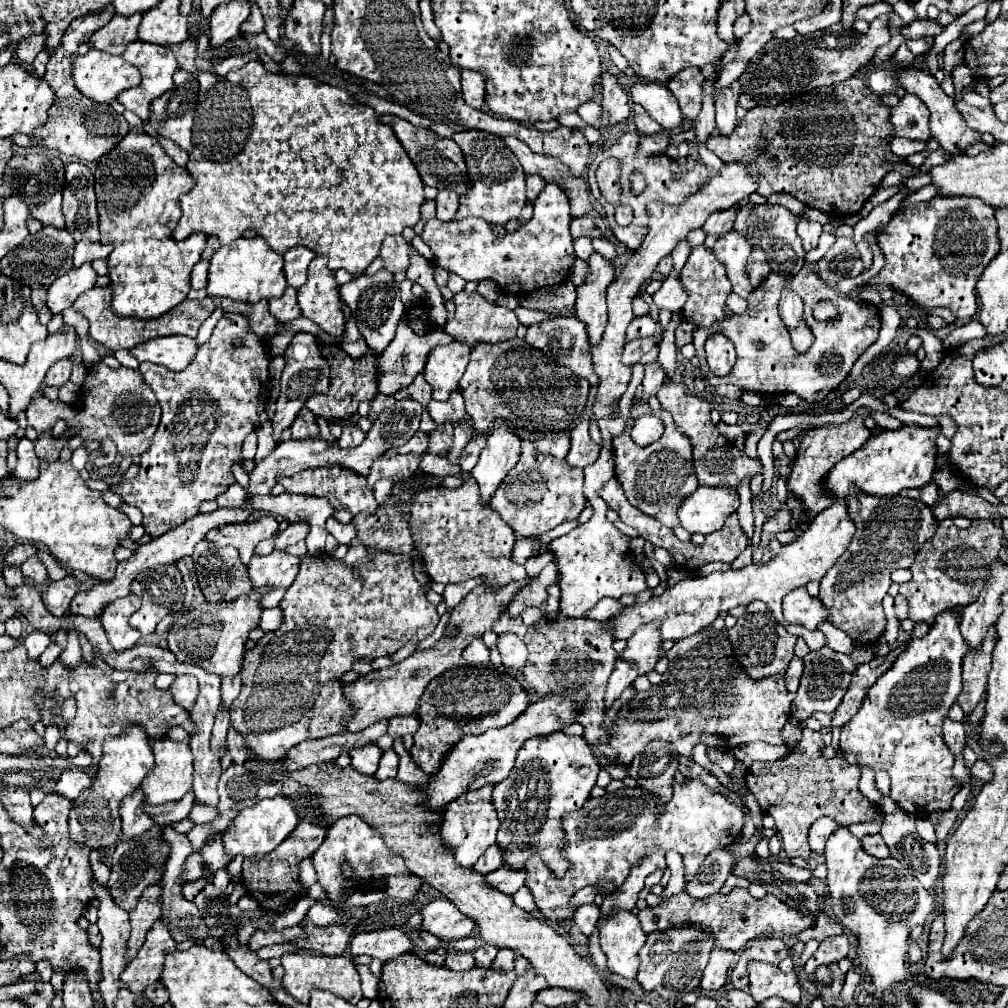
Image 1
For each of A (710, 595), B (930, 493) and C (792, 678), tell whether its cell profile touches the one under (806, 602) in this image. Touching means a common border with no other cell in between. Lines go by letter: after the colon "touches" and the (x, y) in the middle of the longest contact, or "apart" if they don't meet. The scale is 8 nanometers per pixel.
A: touches (783, 613)
B: apart
C: apart

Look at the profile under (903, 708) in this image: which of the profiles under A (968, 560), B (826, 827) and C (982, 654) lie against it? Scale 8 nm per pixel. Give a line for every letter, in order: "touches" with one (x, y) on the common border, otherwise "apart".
A: touches (944, 612)
B: apart
C: touches (961, 676)

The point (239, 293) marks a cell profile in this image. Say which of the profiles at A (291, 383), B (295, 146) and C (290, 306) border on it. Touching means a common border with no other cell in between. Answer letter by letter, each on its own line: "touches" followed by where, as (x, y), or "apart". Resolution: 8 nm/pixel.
A: apart
B: touches (269, 245)
C: touches (281, 295)

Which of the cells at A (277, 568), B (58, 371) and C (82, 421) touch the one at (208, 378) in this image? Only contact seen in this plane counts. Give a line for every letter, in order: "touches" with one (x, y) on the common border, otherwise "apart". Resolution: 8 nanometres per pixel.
A: apart
B: apart
C: touches (158, 403)

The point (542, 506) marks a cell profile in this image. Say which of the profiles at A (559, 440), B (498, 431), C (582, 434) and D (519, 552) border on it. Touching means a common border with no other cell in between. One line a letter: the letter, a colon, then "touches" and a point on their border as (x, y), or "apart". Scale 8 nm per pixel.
A: touches (545, 453)
B: touches (507, 471)
C: touches (572, 466)
D: touches (528, 535)

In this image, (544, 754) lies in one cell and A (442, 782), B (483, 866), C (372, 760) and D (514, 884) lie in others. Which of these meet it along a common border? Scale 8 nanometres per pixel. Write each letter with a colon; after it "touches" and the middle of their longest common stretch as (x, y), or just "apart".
A: touches (520, 748)
B: touches (502, 852)
C: apart
D: touches (513, 866)

